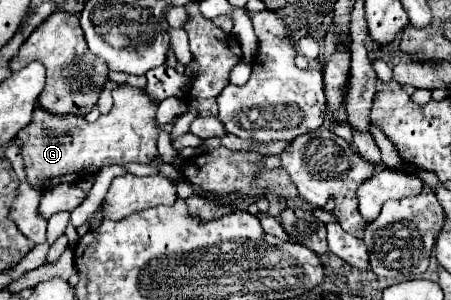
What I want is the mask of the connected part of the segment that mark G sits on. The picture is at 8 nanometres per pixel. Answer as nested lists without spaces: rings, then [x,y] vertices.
[[[118,86],[112,90],[114,106],[108,114],[96,122],[88,122],[84,116],[62,114],[56,116],[44,108],[36,108],[32,122],[18,132],[22,142],[24,172],[28,184],[36,190],[44,190],[46,182],[58,178],[60,182],[78,182],[82,176],[96,174],[106,164],[150,164],[156,158],[158,128],[154,124],[156,104],[144,90],[132,86]]]

